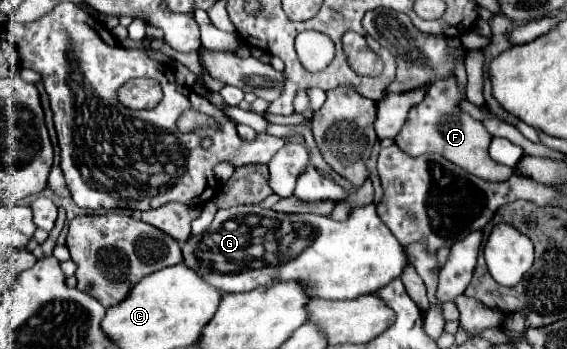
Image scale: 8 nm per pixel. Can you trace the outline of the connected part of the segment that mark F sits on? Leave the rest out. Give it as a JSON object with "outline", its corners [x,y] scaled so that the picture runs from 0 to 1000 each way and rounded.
{"outline":[[[787,226],[787,238],[772,238],[772,249],[758,249],[748,289],[737,307],[723,312],[709,375],[695,398],[698,415],[709,421],[709,433],[720,438],[723,450],[741,450],[748,438],[769,438],[854,519],[899,513],[907,501],[907,484],[871,467],[864,456],[861,415],[864,415],[868,387],[854,370],[847,347],[836,347],[829,330],[815,324],[804,307],[811,284],[822,284],[822,272],[815,255],[808,255],[801,226]]]}

